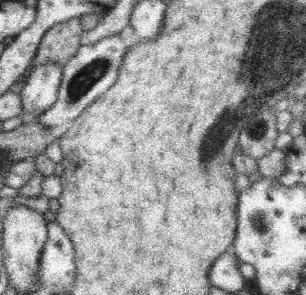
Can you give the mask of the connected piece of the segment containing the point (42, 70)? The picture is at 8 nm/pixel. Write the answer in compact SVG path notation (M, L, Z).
M57 63L37 65L29 69L24 79L26 83L19 94L22 106L20 117L37 119L58 100L62 67Z

